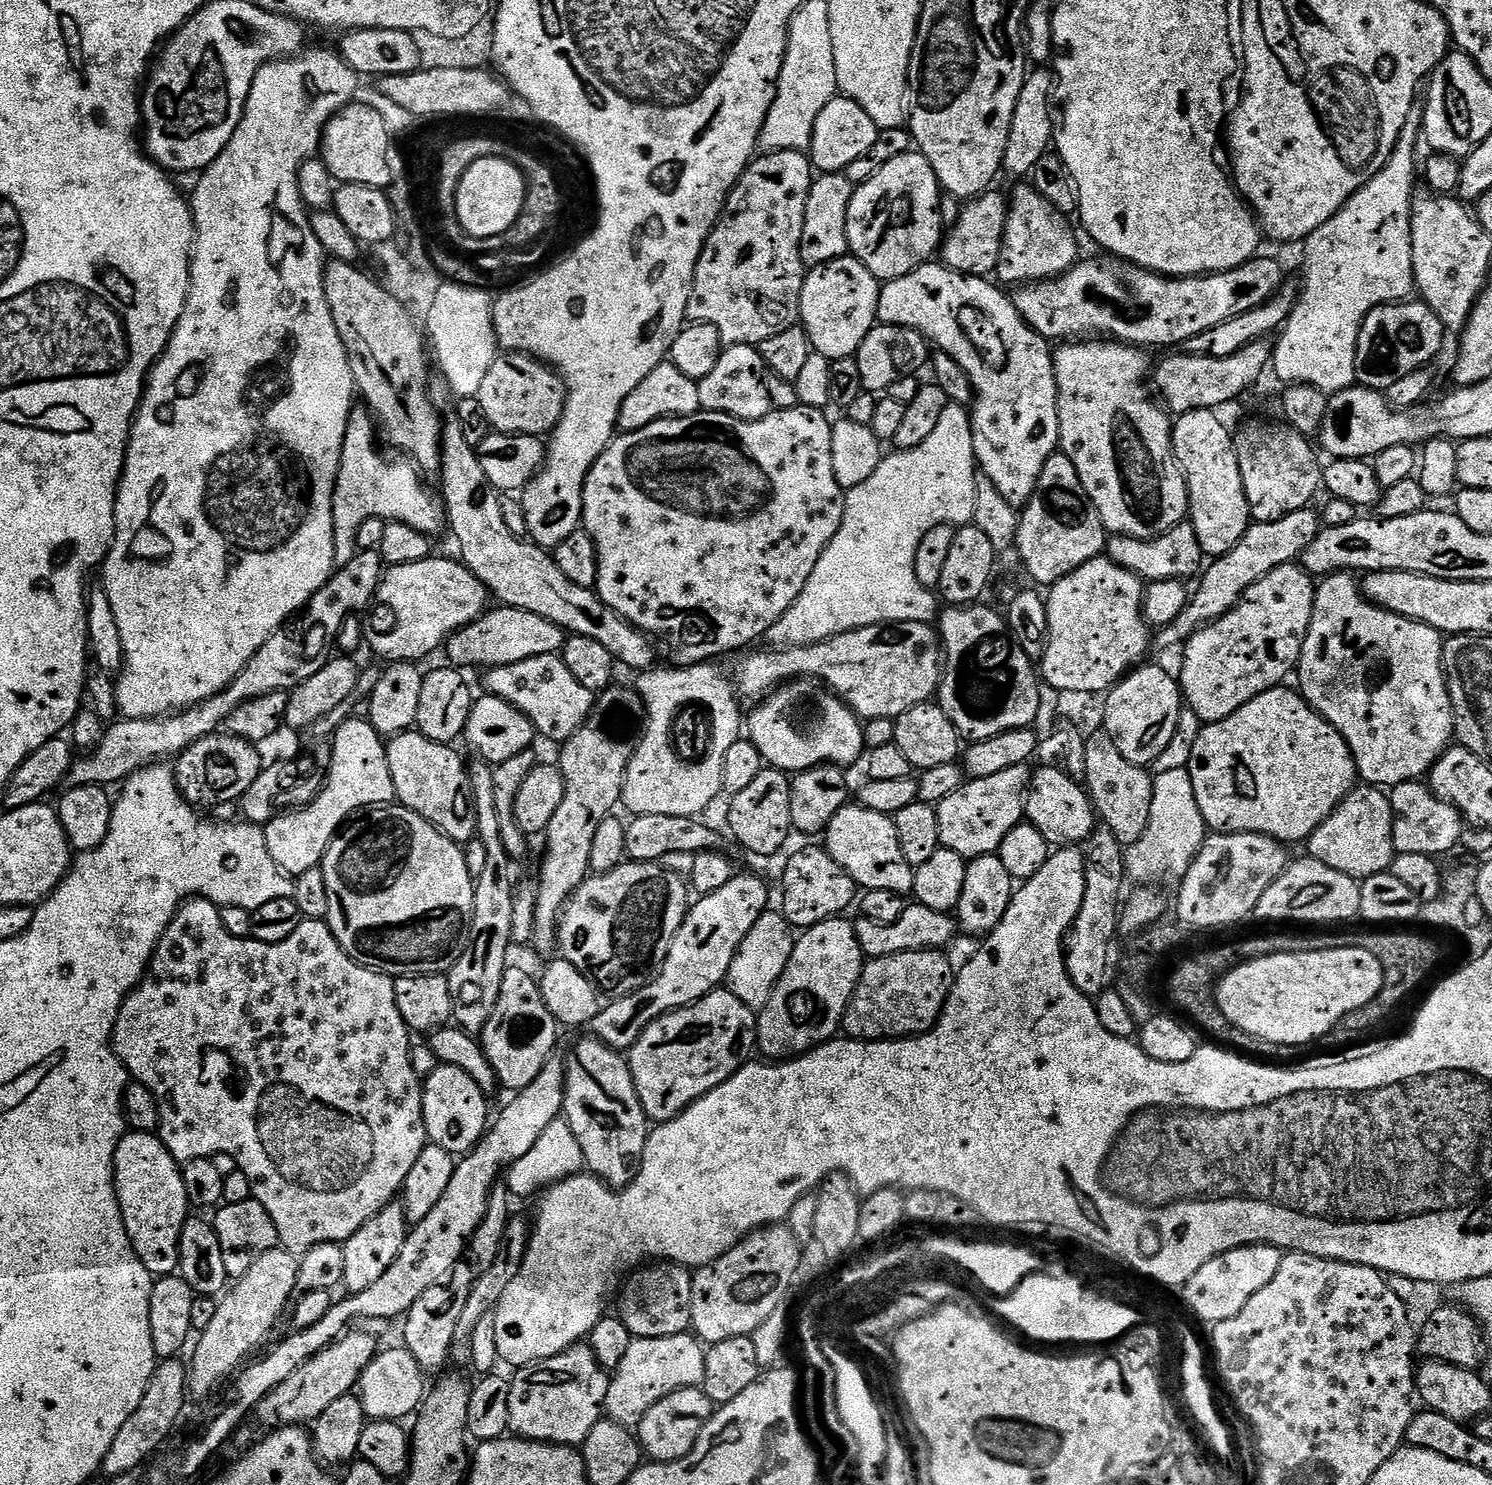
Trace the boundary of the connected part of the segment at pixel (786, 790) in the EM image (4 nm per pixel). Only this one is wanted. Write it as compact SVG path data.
M765 766L758 774L758 778L754 778L754 782L750 782L750 786L746 786L746 790L742 790L742 794L731 797L732 805L728 808L728 828L732 831L732 836L745 848L748 852L753 852L756 856L772 856L784 843L788 840L788 835L793 835L792 819L790 818L790 790L792 782L789 773L782 772L778 768Z

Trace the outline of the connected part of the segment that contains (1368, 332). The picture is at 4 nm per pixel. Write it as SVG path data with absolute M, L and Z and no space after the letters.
M1409 298L1398 304L1383 304L1366 314L1362 322L1362 330L1358 334L1356 347L1356 384L1383 390L1394 386L1401 378L1406 378L1414 370L1431 365L1442 350L1446 329L1444 323L1430 310L1430 306L1416 298Z

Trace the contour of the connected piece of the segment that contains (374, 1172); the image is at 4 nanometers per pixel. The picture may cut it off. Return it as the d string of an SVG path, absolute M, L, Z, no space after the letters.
M193 898L181 904L154 950L150 971L122 1002L112 1031L112 1049L124 1063L129 1077L156 1095L160 1107L158 1135L172 1157L183 1165L214 1154L230 1154L238 1171L252 1180L252 1199L266 1206L266 1214L274 1218L279 1247L300 1258L319 1244L343 1245L360 1227L370 1222L378 1210L393 1203L401 1195L406 1174L410 1174L418 1154L422 1154L425 1144L429 1143L424 1125L424 1089L421 1077L416 1076L414 1066L410 1066L408 1036L410 1029L402 1014L398 1014L393 977L350 958L340 948L338 938L334 938L327 922L301 919L298 930L294 930L290 938L282 938L282 942L273 944L251 938L243 940L234 938L234 934L222 926L217 905Z

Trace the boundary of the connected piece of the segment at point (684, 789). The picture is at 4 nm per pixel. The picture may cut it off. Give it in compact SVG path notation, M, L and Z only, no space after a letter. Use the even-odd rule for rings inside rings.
M712 662L702 664L691 664L688 668L679 666L653 666L641 671L640 676L634 681L634 687L640 693L642 701L642 712L648 715L648 729L643 729L636 745L636 753L630 758L628 773L624 779L624 795L622 797L622 808L632 816L642 814L674 814L675 816L690 816L693 818L701 815L703 808L712 804L716 795L721 795L724 783L722 782L722 762L726 762L726 750L734 746L736 740L742 736L742 712L740 716L740 704L737 689L733 681L728 680L716 669L717 665ZM689 706L703 706L710 711L716 712L716 749L712 756L708 756L708 764L700 764L700 768L684 768L684 764L676 764L676 756L668 752L672 744L672 723L676 721L676 715L681 708Z

